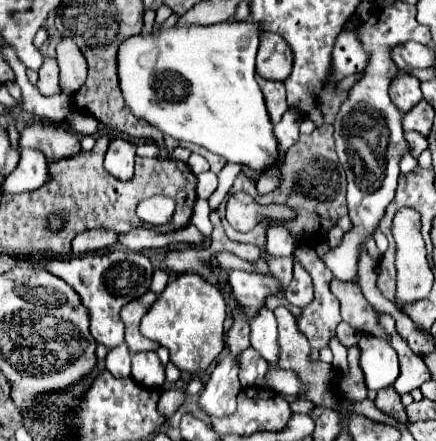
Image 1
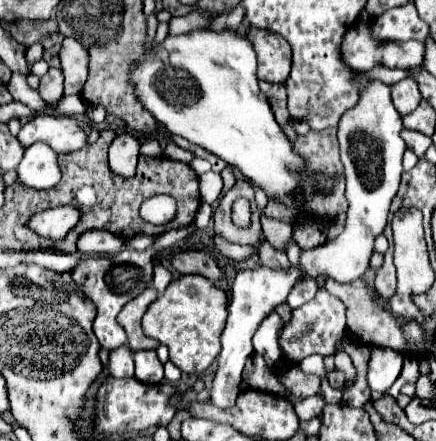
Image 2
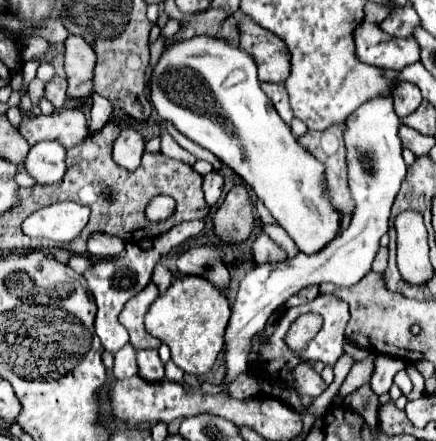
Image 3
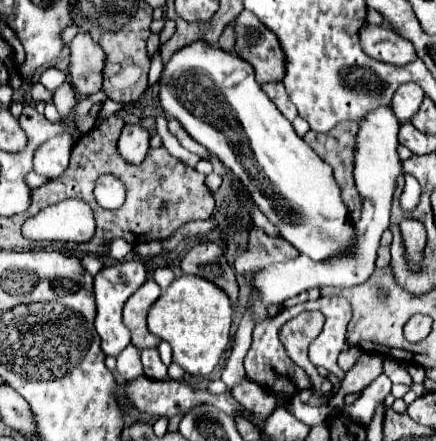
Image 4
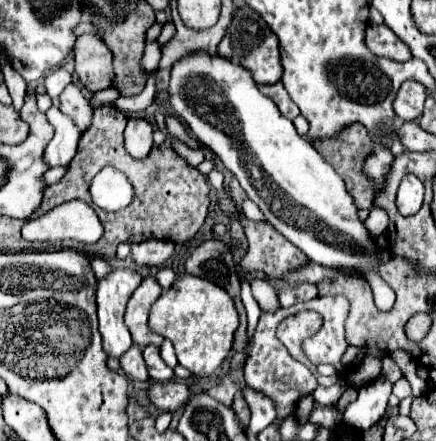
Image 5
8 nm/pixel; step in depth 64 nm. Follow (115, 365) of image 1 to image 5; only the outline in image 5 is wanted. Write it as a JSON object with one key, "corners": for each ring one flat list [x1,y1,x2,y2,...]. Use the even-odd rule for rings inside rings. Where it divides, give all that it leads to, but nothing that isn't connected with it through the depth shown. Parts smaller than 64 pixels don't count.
{"corners":[[134,344,134,346,120,358,120,364,122,364,124,374,126,374,130,380,138,380,138,382,150,380,148,370,146,370,146,364,144,364,144,358,142,358,140,346]]}

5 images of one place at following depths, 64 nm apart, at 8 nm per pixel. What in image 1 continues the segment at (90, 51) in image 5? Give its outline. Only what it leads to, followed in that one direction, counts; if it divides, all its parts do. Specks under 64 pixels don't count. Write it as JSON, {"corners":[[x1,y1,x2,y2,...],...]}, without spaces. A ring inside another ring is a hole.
{"corners":[[62,38,58,48,58,66,60,66,60,86,64,94,76,94,86,80,86,60,80,48,72,38]]}

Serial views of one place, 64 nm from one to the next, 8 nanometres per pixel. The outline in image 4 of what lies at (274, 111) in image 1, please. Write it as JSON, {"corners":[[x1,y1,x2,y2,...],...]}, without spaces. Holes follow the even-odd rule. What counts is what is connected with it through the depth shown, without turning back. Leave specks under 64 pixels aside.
{"corners":[[270,82,270,84,262,84,262,90,270,96,270,100,276,104,276,108,292,122,298,112,296,112,296,106,288,100,288,94,286,94,286,88,282,82]]}

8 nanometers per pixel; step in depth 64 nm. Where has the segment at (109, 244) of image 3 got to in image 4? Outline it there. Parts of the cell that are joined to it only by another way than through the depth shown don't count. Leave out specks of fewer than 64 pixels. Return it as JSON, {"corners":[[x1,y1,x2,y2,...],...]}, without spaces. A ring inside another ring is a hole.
{"corners":[[118,238,118,240,114,240,114,242,110,244,110,252,108,252,108,256,110,256,112,260,122,260,130,250,132,250,132,246,130,246,126,240]]}

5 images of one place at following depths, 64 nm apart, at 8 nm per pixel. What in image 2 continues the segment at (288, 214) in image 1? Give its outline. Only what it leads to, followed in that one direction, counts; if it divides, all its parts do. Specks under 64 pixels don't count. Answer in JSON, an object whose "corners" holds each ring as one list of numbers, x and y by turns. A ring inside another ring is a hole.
{"corners":[[236,200,232,208,232,220,238,226,248,226,250,224,250,206,246,200]]}

